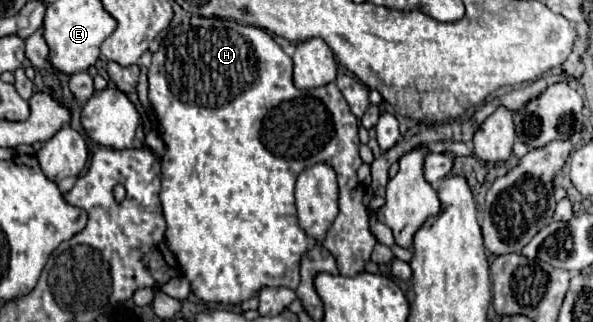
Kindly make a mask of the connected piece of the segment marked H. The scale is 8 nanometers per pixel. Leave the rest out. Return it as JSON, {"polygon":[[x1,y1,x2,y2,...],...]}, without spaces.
{"polygon":[[189,16,163,34,159,50,153,54,149,100,159,122,159,136,167,148,161,158,159,194,167,222,165,240,199,300,239,304,265,286,297,288,301,254,315,246,315,238,299,226,293,186,303,166,311,166,317,160,329,164,341,180,339,216,323,238,323,246,337,256,343,276,363,272,377,238,369,230,363,188,357,186,357,168,363,164,357,156,359,124,333,82,307,92,299,90,291,82,289,56,263,28,221,18]]}

